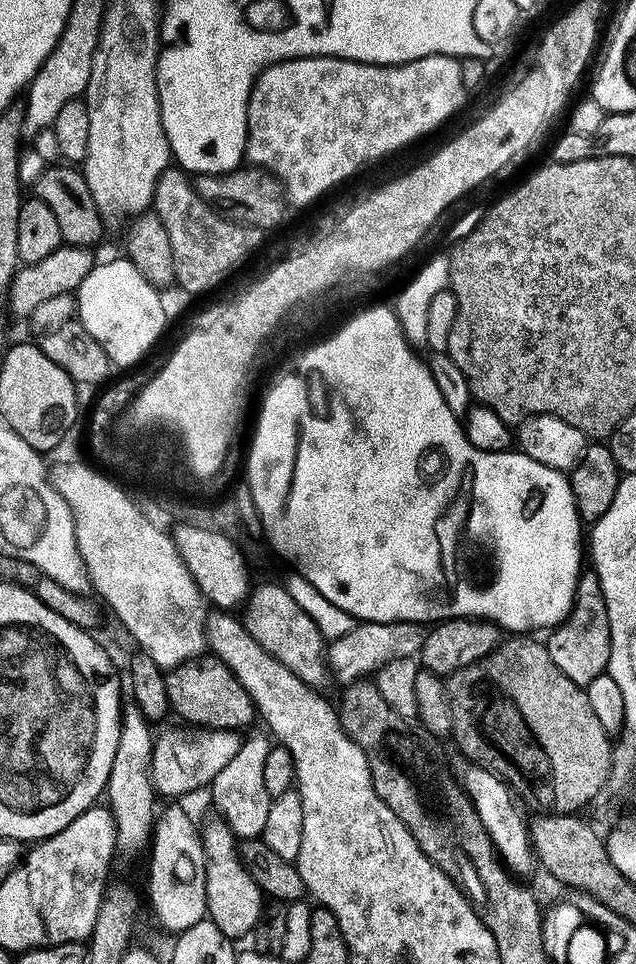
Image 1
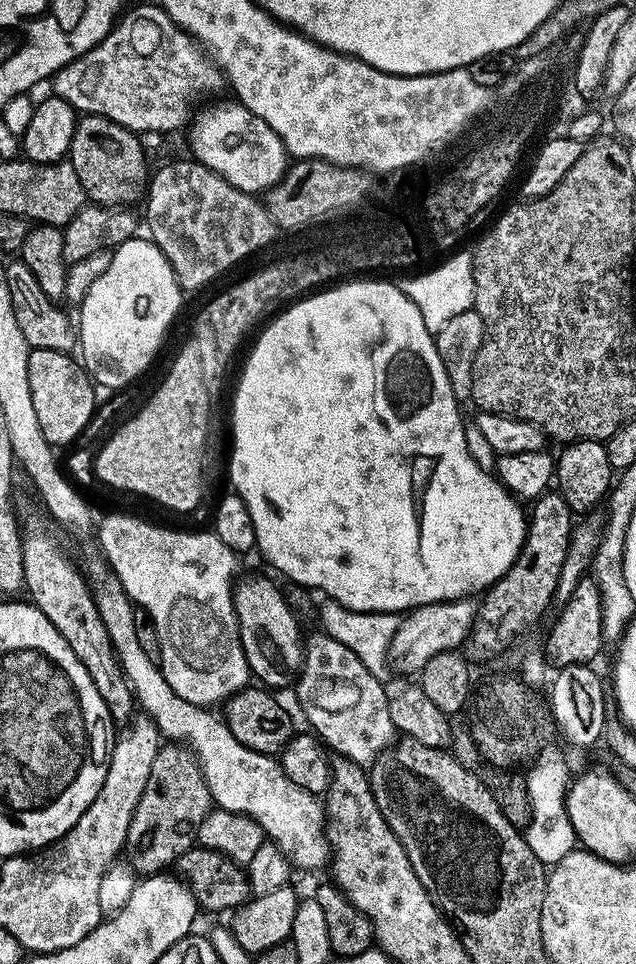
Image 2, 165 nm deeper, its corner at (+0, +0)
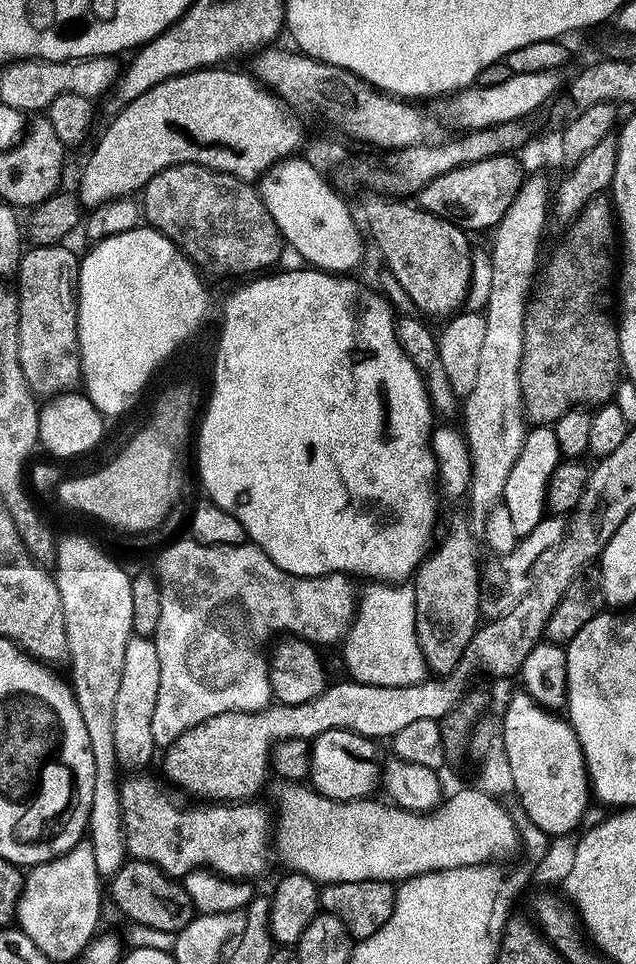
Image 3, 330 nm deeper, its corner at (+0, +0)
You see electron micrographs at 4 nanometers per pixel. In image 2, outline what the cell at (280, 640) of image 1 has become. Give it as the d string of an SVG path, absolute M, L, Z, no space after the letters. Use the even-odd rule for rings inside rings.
M312 631L316 632L307 633L304 640L304 665L294 685L296 700L308 719L307 727L339 757L369 767L398 736L390 717L390 694L382 686L383 681L371 674L348 646L326 631Z

